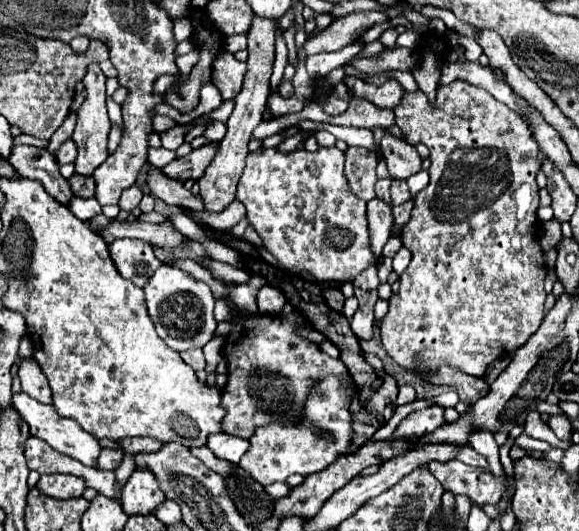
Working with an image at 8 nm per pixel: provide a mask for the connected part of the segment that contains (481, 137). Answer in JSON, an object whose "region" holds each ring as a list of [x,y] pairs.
{"region":[[[454,81],[450,85],[444,85],[438,89],[436,93],[436,105],[430,105],[426,95],[422,91],[418,93],[406,93],[402,103],[398,107],[394,107],[396,113],[396,125],[402,129],[406,141],[410,145],[416,143],[424,143],[430,149],[430,183],[426,189],[422,189],[416,197],[414,197],[414,209],[410,215],[410,221],[404,225],[402,229],[402,239],[404,239],[404,247],[412,253],[412,261],[406,267],[406,271],[400,275],[400,289],[398,293],[394,293],[388,303],[390,309],[382,319],[380,333],[382,333],[382,345],[386,349],[386,353],[406,371],[416,373],[414,367],[424,365],[428,367],[428,373],[434,375],[440,365],[446,367],[454,367],[458,371],[464,371],[468,375],[474,377],[484,377],[488,365],[502,355],[512,355],[512,351],[516,351],[520,345],[524,345],[532,333],[536,333],[536,327],[540,327],[540,319],[544,319],[544,303],[546,303],[546,289],[544,289],[544,277],[546,277],[546,267],[544,267],[544,257],[542,257],[542,247],[538,243],[538,239],[530,233],[530,225],[526,225],[526,221],[520,221],[520,217],[516,213],[526,213],[526,217],[522,219],[536,219],[536,209],[538,209],[538,185],[536,185],[536,171],[540,169],[540,151],[536,147],[536,143],[532,141],[532,129],[528,127],[528,123],[516,115],[512,109],[508,109],[504,103],[496,101],[490,93],[486,93],[480,87],[468,85],[466,81]]]}

